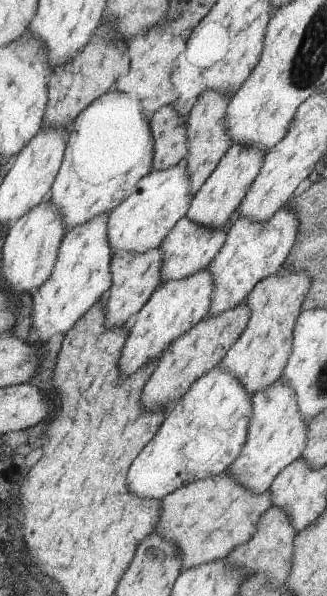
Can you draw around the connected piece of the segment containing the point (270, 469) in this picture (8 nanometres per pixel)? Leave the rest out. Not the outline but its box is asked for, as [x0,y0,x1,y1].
[229,380,309,495]

